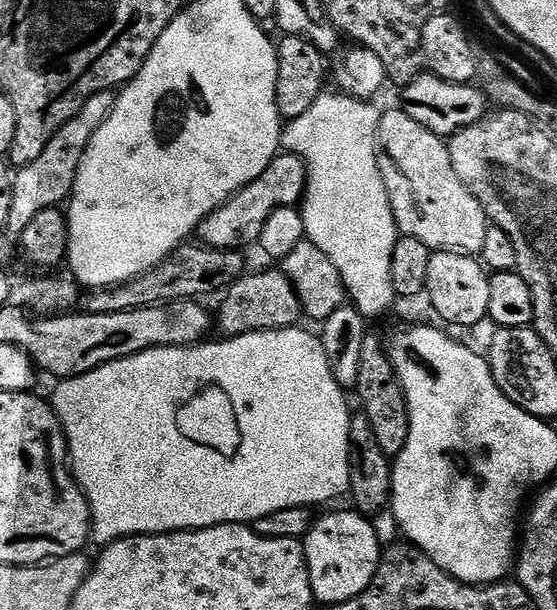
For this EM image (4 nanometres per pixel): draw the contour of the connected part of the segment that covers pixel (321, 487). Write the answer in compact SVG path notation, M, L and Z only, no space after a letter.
M287 327L281 331L259 331L249 335L234 335L221 338L221 343L201 342L199 345L191 347L155 347L149 351L143 351L137 355L131 355L125 359L119 359L113 363L102 365L85 375L79 375L76 379L65 379L59 384L56 396L51 396L50 402L60 418L60 424L64 426L64 436L68 438L68 458L72 468L72 474L76 477L76 483L80 486L81 493L86 497L88 508L92 514L92 538L93 544L107 545L116 539L125 539L131 535L170 535L174 531L201 531L204 527L213 527L223 523L242 523L245 525L255 524L257 519L266 517L266 513L278 513L278 509L294 509L295 507L315 508L315 503L328 503L331 499L336 499L339 495L347 496L350 485L350 461L348 460L348 450L350 449L350 421L353 412L348 411L348 403L344 400L345 388L334 381L334 373L330 373L330 365L326 357L326 349L308 331L300 331L296 327Z

